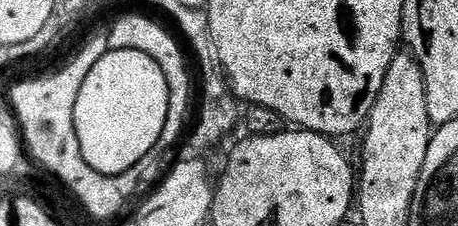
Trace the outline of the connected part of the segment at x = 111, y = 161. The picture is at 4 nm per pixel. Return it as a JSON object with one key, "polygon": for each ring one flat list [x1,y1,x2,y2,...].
{"polygon":[[114,47,103,55,96,67,88,71,74,108,76,135,88,167,109,177,120,176,136,167,156,147,160,131,164,131,169,94,164,71,144,51]]}

